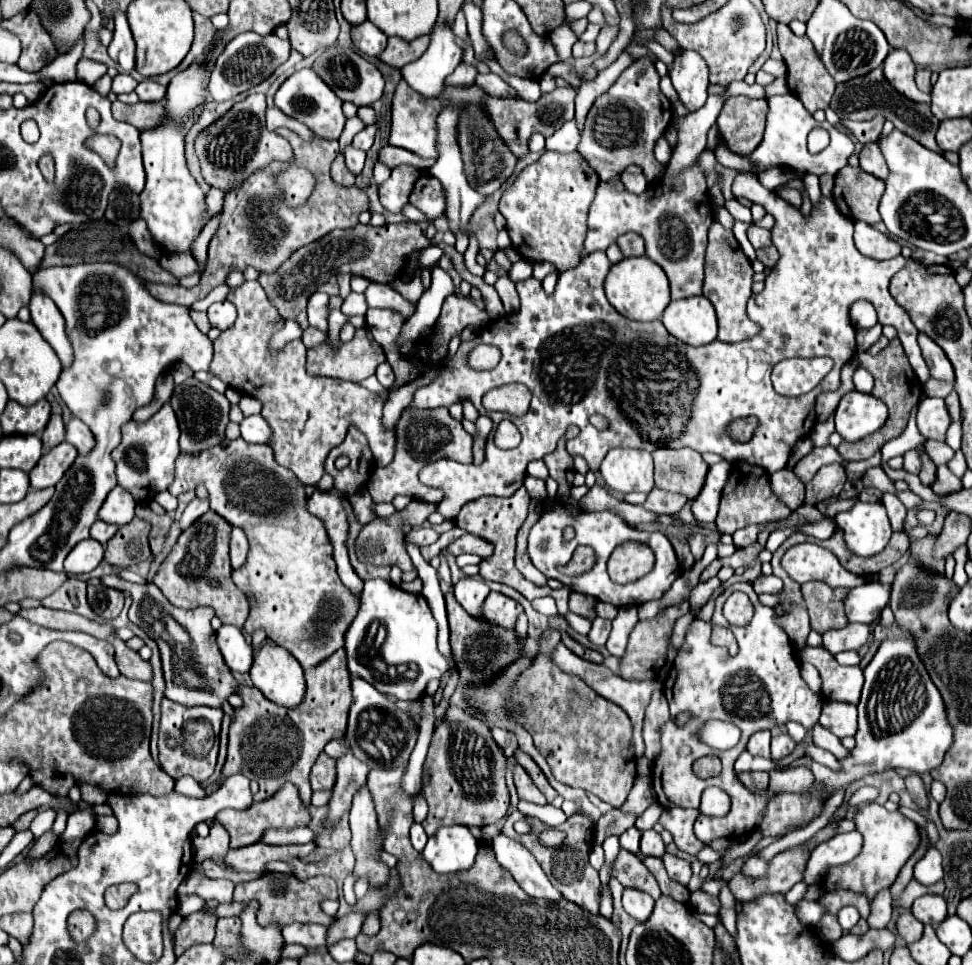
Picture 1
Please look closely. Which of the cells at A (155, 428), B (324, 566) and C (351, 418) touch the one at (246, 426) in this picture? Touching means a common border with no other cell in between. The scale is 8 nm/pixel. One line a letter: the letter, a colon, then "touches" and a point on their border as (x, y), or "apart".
A: apart
B: touches (251, 442)
C: touches (269, 425)

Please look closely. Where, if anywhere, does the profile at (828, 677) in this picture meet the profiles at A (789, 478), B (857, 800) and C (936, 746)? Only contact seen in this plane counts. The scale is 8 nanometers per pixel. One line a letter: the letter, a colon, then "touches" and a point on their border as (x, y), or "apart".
A: apart
B: apart
C: touches (861, 688)

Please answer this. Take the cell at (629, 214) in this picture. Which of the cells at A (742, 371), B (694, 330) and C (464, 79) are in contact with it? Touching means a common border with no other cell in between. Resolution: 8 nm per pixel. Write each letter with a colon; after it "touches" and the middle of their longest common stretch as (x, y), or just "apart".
A: touches (593, 252)
B: touches (686, 297)
C: apart

